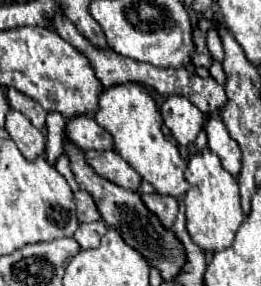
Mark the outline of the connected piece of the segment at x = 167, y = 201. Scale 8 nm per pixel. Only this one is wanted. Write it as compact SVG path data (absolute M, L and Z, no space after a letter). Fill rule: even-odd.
M142 194L144 204L150 208L150 212L154 212L162 224L166 224L166 228L170 228L176 220L178 214L178 200L174 196L162 196L162 194Z

